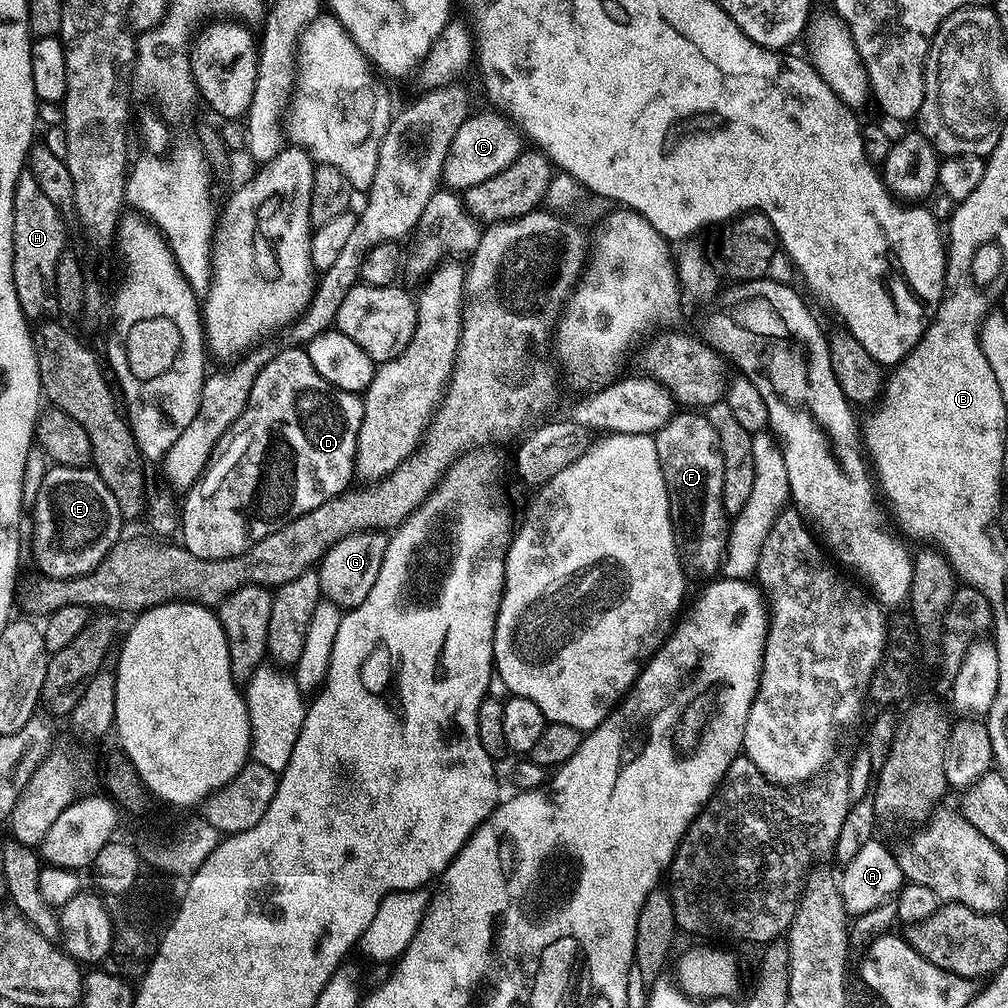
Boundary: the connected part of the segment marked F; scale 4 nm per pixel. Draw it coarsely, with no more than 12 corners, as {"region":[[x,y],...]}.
{"region":[[707,415],[655,433],[680,562],[712,578],[728,551],[724,463]]}

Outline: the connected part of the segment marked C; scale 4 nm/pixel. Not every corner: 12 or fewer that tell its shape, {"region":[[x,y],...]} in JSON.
{"region":[[501,113],[469,115],[441,175],[463,192],[510,166],[522,138]]}

